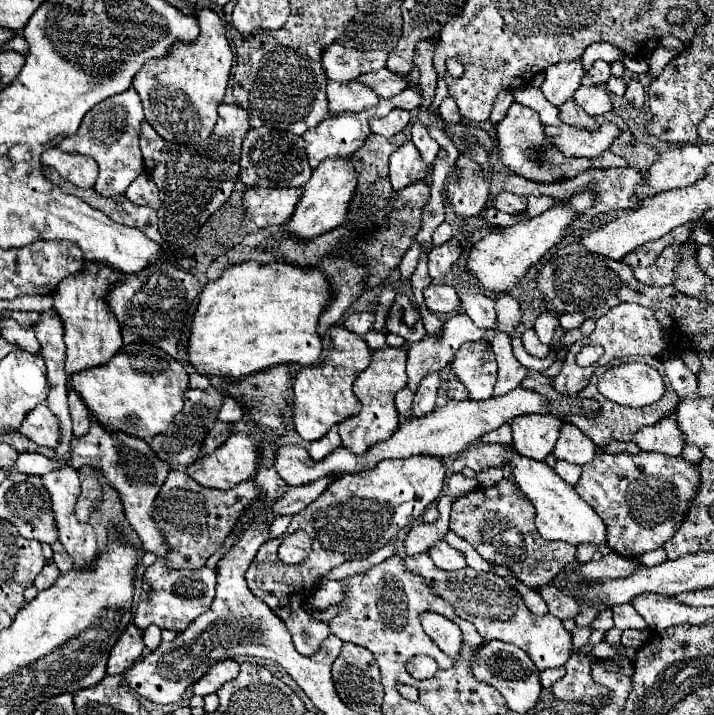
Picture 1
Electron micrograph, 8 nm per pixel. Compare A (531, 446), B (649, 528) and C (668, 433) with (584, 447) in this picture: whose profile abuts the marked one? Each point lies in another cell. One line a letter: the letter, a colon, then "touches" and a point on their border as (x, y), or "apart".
A: touches (557, 438)
B: touches (591, 460)
C: apart

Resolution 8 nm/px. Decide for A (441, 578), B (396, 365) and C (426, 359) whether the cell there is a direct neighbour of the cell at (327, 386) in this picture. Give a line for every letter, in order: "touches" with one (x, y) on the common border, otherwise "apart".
A: apart
B: touches (355, 394)
C: apart

